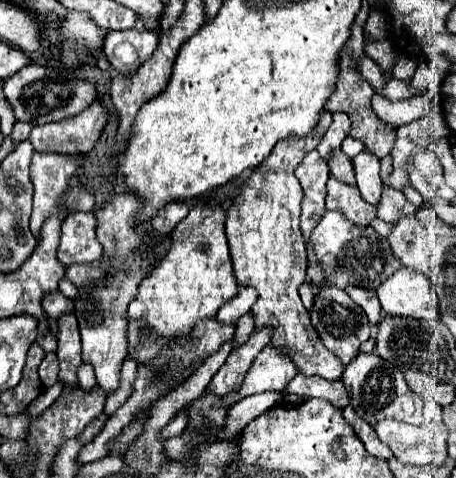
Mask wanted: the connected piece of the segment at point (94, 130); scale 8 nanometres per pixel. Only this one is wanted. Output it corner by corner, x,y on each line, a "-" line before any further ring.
93,103
89,109
71,119
33,127
29,141
33,143
35,151
51,151
63,155
89,153
97,143
105,121
107,109
101,103

